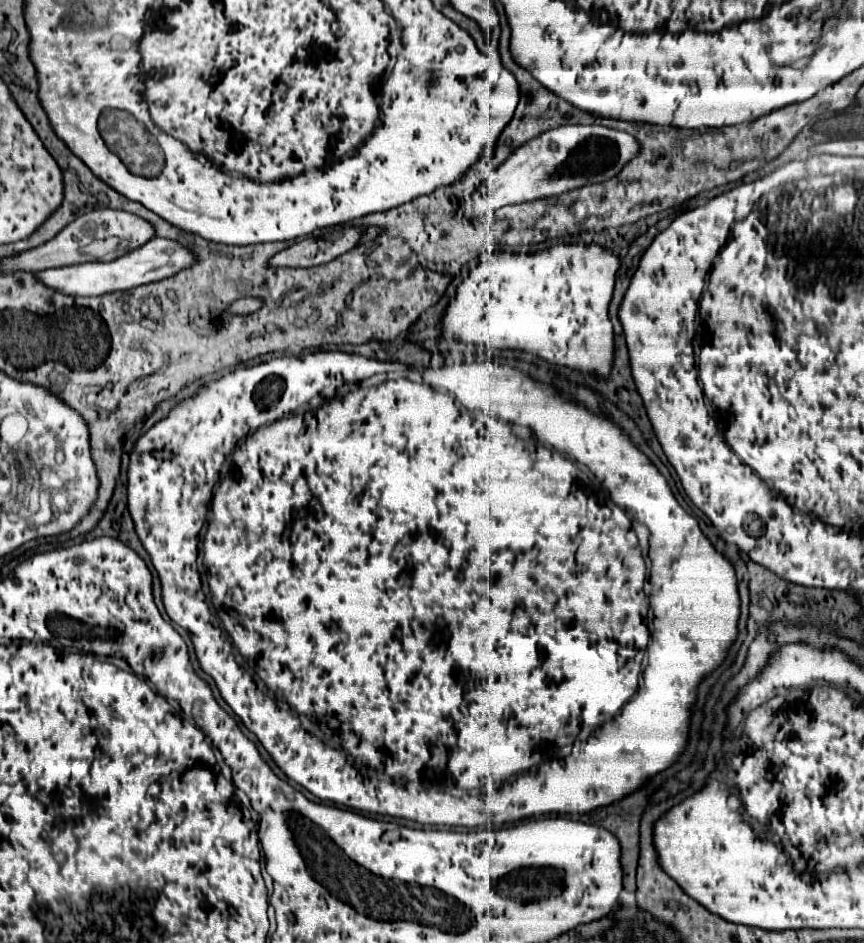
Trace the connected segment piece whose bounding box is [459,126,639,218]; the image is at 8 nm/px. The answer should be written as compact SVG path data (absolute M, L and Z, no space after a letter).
M559 126L521 144L471 196L459 202L459 212L479 218L507 204L523 204L603 182L621 172L635 158L639 144L633 136L605 126Z

